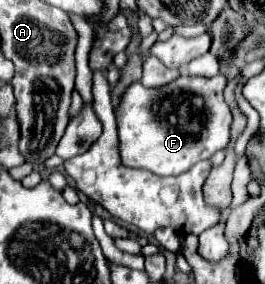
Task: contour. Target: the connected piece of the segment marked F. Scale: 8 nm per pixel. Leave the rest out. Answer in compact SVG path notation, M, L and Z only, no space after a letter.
M182 75L160 89L146 89L142 83L130 85L116 115L122 163L168 177L180 175L224 149L232 129L232 111L222 95L226 83L224 75L210 79Z

